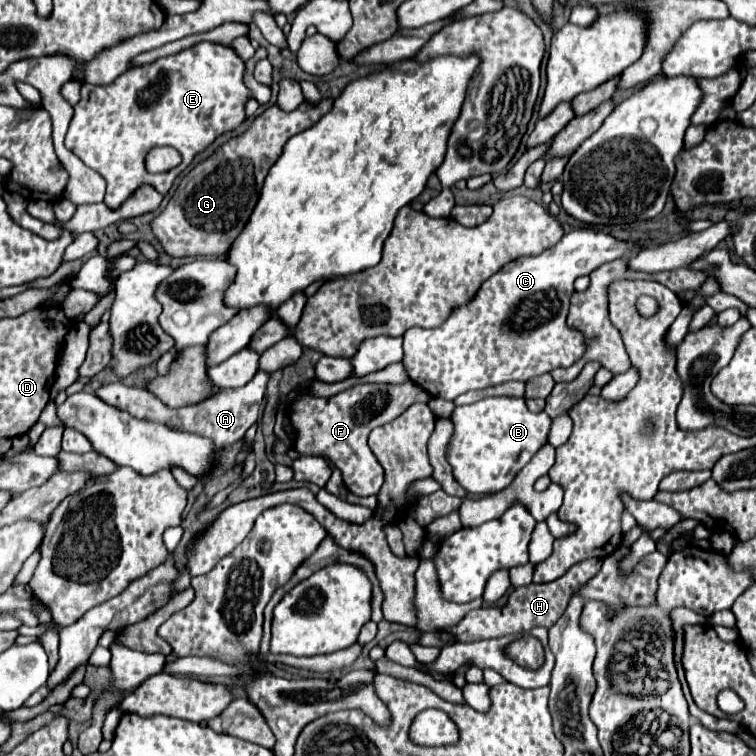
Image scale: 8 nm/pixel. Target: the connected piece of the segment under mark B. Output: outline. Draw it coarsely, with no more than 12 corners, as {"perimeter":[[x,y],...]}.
{"perimeter":[[524,399],[452,413],[448,461],[468,493],[508,487],[548,443]]}

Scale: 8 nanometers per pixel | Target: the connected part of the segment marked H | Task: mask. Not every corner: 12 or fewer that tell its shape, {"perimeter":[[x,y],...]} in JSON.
{"perimeter":[[576,563],[560,579],[514,589],[444,631],[456,643],[550,629],[602,567]]}

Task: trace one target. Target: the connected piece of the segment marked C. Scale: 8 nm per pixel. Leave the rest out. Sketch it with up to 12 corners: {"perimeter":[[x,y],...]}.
{"perimeter":[[576,229],[404,333],[432,397],[576,363],[574,281],[634,243]]}

